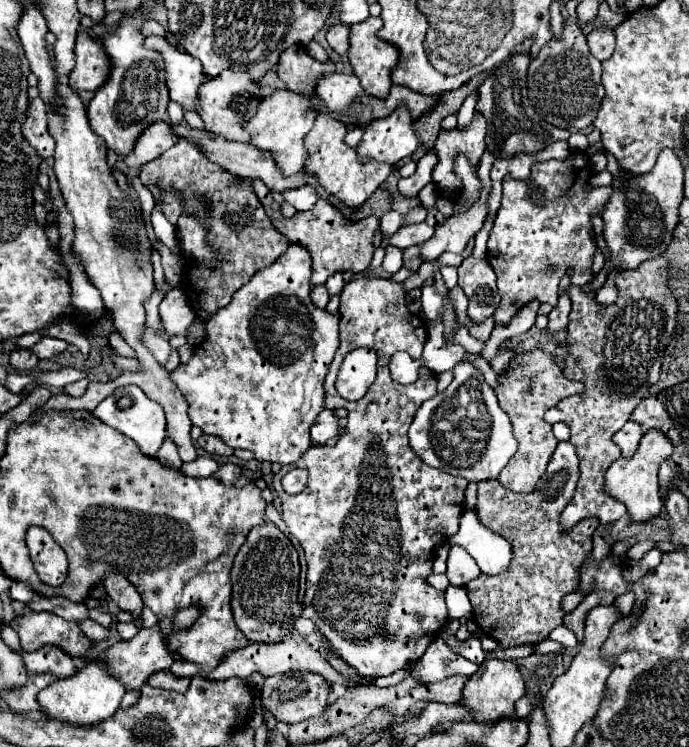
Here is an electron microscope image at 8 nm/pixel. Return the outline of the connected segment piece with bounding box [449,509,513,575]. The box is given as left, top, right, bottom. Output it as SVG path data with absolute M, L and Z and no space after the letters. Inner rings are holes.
M471 509L461 515L459 531L449 537L449 545L461 545L487 575L505 571L513 557L511 543L505 537L499 537L497 533L491 533L487 527L483 527Z

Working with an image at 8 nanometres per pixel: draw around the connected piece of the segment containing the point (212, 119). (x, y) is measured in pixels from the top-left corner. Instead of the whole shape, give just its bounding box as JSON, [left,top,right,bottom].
[197,69,261,141]

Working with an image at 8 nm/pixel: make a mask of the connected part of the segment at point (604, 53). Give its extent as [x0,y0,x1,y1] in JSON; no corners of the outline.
[587,27,615,61]

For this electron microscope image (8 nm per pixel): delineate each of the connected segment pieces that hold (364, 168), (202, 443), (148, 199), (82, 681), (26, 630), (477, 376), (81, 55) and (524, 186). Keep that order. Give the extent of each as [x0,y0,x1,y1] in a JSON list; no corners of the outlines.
[[303,113,393,209],[197,435,233,457],[131,181,154,237],[37,661,125,727],[9,613,91,657],[407,361,517,483],[69,29,111,91],[487,153,611,325]]

